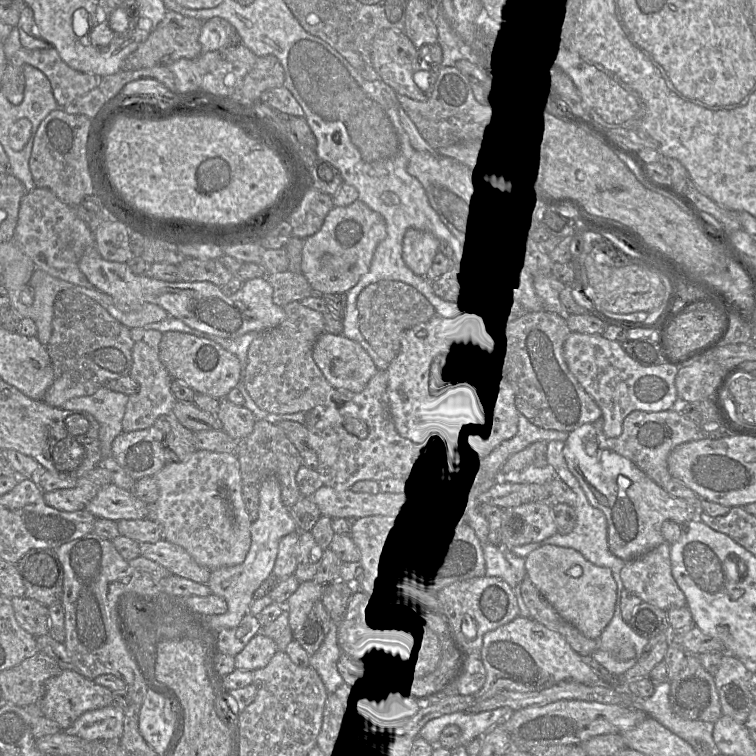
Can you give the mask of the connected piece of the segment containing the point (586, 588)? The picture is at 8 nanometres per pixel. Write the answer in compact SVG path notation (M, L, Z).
M550 544L533 550L524 561L526 575L557 613L587 638L598 639L615 610L617 584L611 569L596 566L573 548Z

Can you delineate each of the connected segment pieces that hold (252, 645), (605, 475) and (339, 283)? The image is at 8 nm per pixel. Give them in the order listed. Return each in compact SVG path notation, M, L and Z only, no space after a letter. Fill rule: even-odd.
M259 633L234 657L235 667L249 671L265 668L277 652L275 641Z
M592 423L583 424L569 432L568 438L564 442L563 455L568 468L579 481L589 503L604 513L608 527L609 550L615 556L625 561L639 557L665 541L661 532L663 522L670 520L683 525L697 517L700 510L695 509L684 499L671 496L632 461L613 450L600 448L595 444L595 440L597 441L597 433L594 425ZM619 476L625 476L631 480L631 485L627 489L619 487Z
M355 201L345 207L334 206L321 229L304 239L301 273L314 294L346 294L368 272L374 251L386 235L384 218L362 201Z

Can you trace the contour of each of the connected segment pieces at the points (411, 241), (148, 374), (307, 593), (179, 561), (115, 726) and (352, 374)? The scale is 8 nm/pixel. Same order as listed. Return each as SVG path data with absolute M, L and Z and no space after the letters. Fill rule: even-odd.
M410 228L403 239L403 260L419 276L429 273L441 243L429 232Z
M155 329L146 330L143 337L133 343L129 377L137 383L137 392L128 396L122 418L122 432L152 427L158 417L171 414L173 406L177 402L171 391L173 379L159 359L159 344L162 336L163 333Z
M314 581L302 582L298 590L288 599L286 610L289 611L289 624L293 634L299 631L314 604L324 594L324 586Z
M161 540L157 543L140 543L141 556L165 567L177 575L200 584L207 584L211 570L197 564L181 546Z
M115 705L90 710L78 717L65 730L85 740L116 740L123 733L124 711Z
M323 333L313 348L313 360L335 390L360 393L378 372L373 360L361 345L343 335Z

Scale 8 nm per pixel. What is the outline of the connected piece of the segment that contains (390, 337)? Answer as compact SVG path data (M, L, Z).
M381 280L363 289L357 298L357 309L362 336L387 363L391 363L398 356L401 337L405 331L440 317L437 309L417 289L393 280Z

